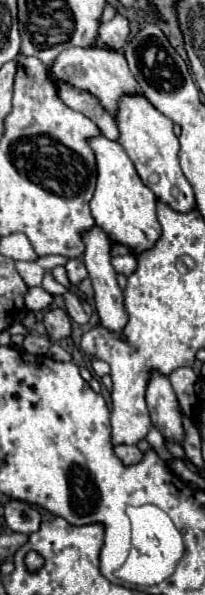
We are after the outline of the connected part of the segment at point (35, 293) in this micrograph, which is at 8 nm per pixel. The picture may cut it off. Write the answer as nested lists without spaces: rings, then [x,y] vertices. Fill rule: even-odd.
[[[29,287],[27,295],[25,295],[25,307],[31,311],[43,311],[47,307],[51,307],[53,297],[47,295],[47,291],[43,291],[41,287]]]

